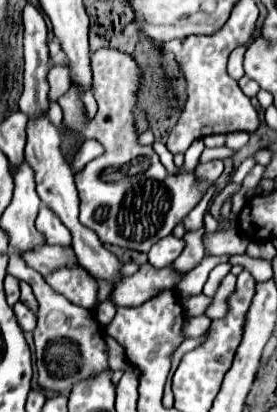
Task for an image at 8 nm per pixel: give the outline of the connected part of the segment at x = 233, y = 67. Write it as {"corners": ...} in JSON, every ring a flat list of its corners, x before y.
{"corners":[[238,47,238,49,234,49,232,53,230,53,230,59,228,59,228,75,232,77,232,79,240,79,240,77,244,77,244,69,242,69,242,59,244,59,244,51,246,51,246,47]]}

